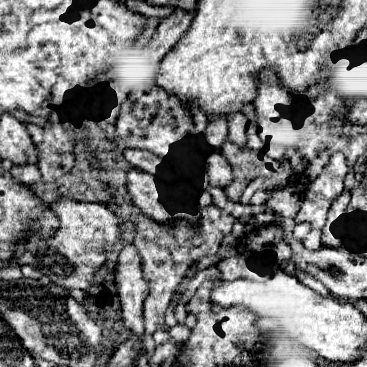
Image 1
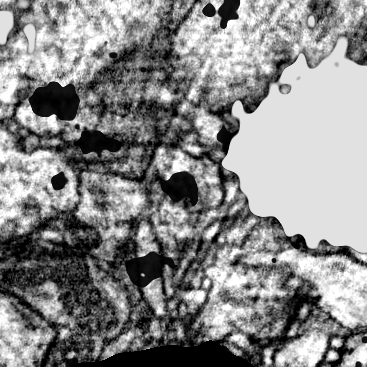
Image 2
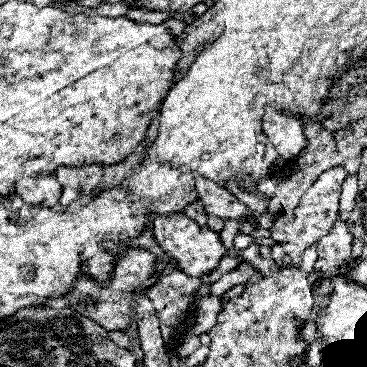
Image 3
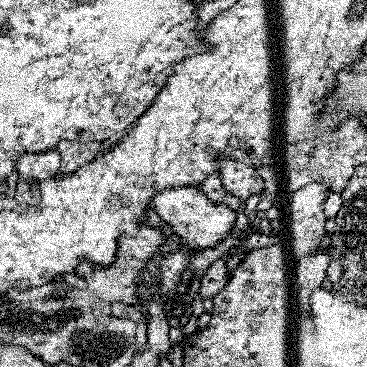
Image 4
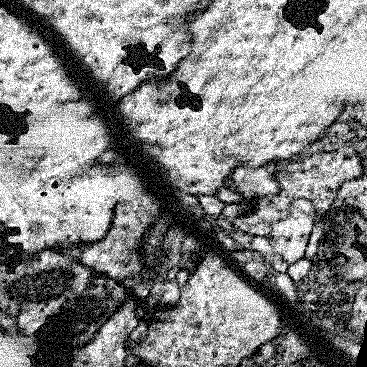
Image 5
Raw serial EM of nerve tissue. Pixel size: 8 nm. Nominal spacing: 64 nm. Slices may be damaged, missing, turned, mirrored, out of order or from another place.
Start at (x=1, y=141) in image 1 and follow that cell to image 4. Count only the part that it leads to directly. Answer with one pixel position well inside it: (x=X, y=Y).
(x=34, y=165)

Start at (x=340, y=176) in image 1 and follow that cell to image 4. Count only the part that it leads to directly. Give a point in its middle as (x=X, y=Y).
(x=264, y=318)

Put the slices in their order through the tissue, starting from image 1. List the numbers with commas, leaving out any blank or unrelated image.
1, 2, 3, 4, 5

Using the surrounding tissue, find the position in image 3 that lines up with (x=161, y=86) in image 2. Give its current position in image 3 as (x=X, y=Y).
(x=155, y=148)

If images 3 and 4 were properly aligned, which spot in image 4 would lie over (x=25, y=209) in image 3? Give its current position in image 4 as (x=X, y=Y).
(x=22, y=178)

